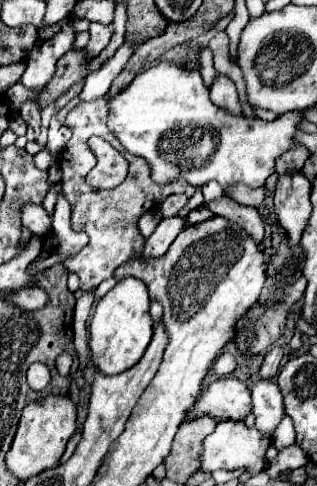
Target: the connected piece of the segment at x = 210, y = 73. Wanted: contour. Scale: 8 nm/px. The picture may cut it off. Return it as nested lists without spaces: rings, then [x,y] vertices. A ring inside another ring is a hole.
[[[204,48],[199,55],[200,74],[205,81],[207,87],[210,88],[211,83],[217,77],[218,72],[214,68],[213,53],[209,48]]]

